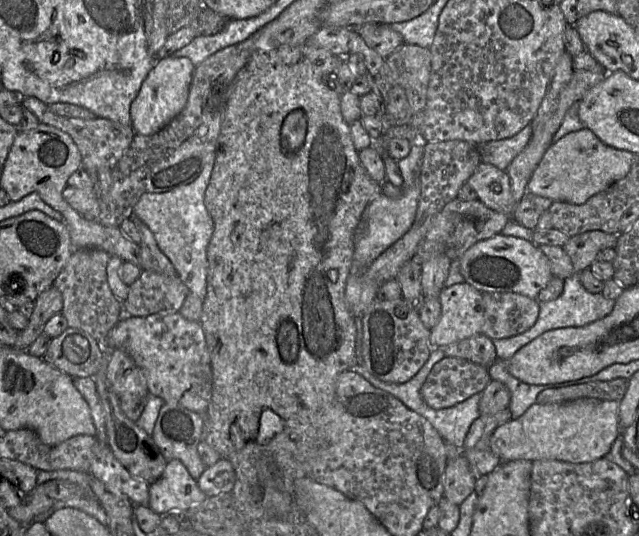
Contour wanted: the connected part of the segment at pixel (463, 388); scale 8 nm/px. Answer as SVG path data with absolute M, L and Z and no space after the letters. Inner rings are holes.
M446 356L432 367L421 395L431 408L446 409L480 394L490 381L486 367Z

